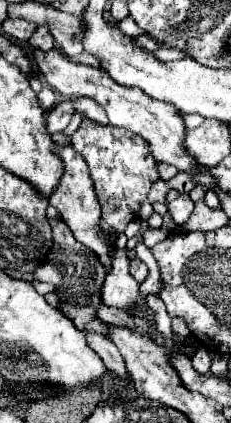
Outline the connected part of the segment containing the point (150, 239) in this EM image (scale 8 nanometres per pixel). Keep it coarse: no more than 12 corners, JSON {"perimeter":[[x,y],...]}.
{"perimeter":[[162,229],[147,230],[143,242],[148,248],[164,241]]}

